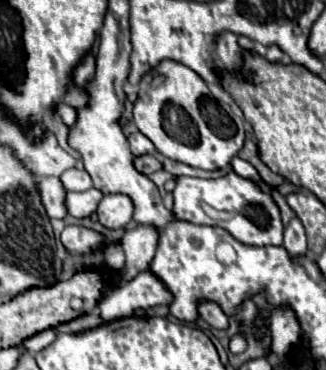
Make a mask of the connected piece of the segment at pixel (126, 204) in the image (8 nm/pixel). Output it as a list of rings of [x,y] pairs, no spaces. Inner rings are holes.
[[[108,194],[96,210],[98,222],[108,230],[120,230],[132,220],[132,200],[124,194]]]

